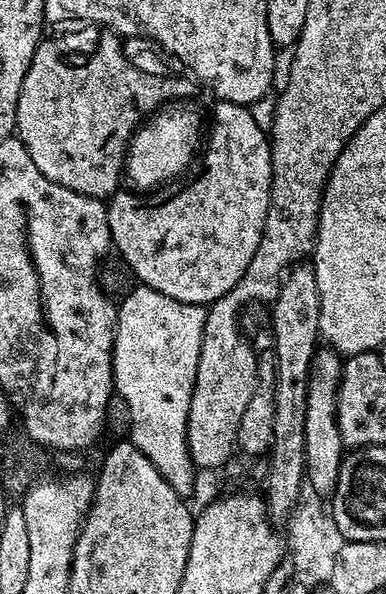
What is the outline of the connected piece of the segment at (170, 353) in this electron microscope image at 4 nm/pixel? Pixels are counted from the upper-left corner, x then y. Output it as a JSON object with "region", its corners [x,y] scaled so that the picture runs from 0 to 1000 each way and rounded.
{"region":[[[370,481],[345,483],[313,505],[301,522],[290,638],[345,699],[337,739],[464,835],[495,837],[513,790],[487,756],[487,699],[539,519],[461,508]]]}

